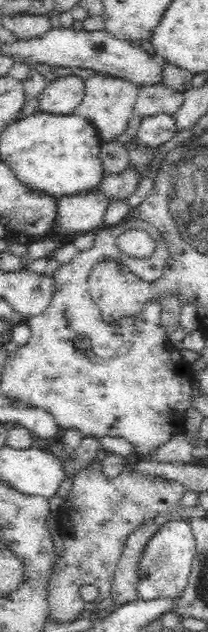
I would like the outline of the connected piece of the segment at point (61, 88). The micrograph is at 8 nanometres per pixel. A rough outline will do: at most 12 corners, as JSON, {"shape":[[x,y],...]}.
{"shape":[[56,77],[37,96],[35,112],[72,114],[84,83]]}

